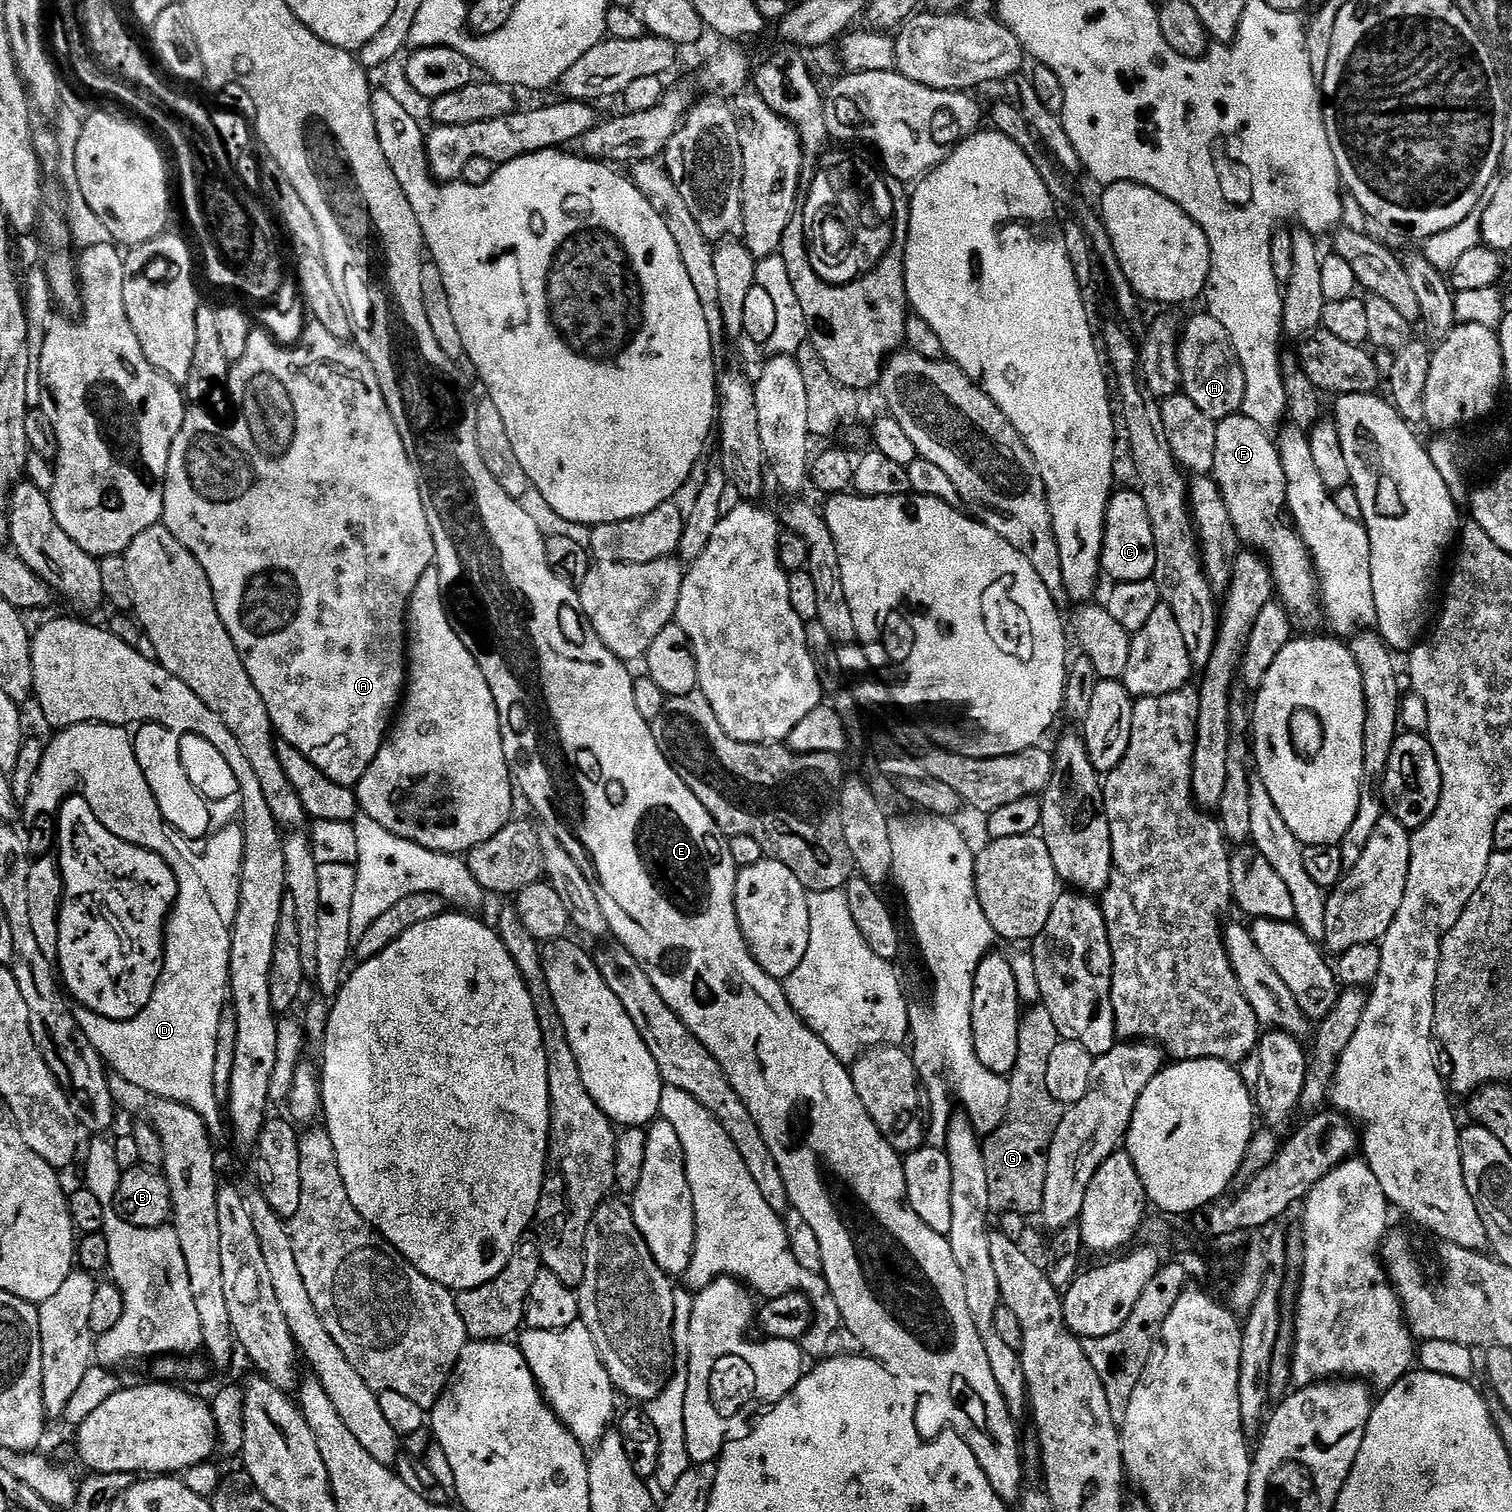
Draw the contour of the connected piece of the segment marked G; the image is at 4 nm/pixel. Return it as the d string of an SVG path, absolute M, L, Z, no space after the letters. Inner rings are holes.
M1037 1002L1021 1015L1018 1026L1018 1062L1007 1077L1010 1086L1010 1102L1002 1126L983 1141L986 1158L986 1179L990 1185L992 1212L1013 1212L1032 1218L1042 1206L1042 1194L1046 1188L1046 1166L1050 1142L1058 1130L1066 1111L1050 1094L1046 1086L1046 1065L1050 1053L1061 1042L1058 1026L1050 1018L1050 1010Z

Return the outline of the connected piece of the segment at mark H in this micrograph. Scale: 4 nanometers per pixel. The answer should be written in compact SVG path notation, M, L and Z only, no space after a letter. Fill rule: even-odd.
M1201 314L1190 317L1188 324L1186 320L1183 325L1180 338L1180 383L1183 395L1188 396L1190 402L1194 402L1194 406L1198 406L1198 410L1202 410L1202 414L1206 414L1211 420L1225 420L1243 409L1246 398L1246 374L1242 374L1242 366L1230 342L1230 334L1226 334L1226 329L1223 328L1222 322L1218 322L1218 318Z

